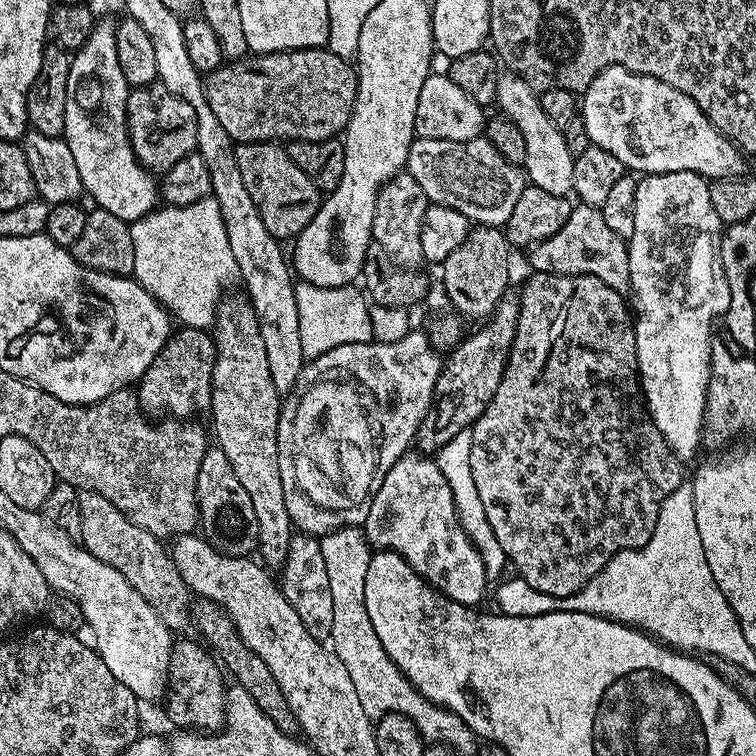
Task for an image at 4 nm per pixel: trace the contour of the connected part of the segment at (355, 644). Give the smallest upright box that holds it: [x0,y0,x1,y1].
[319,525,476,754]

